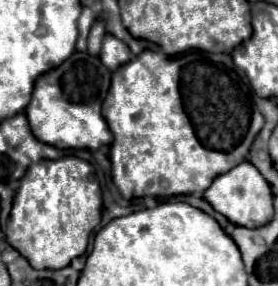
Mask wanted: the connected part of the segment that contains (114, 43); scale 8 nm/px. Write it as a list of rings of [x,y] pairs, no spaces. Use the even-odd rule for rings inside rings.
[[[105,34],[105,40],[103,40],[103,50],[101,50],[101,62],[109,68],[109,70],[115,70],[119,68],[121,64],[129,62],[133,58],[129,46],[125,42],[121,42],[119,38],[115,38],[113,34]]]

